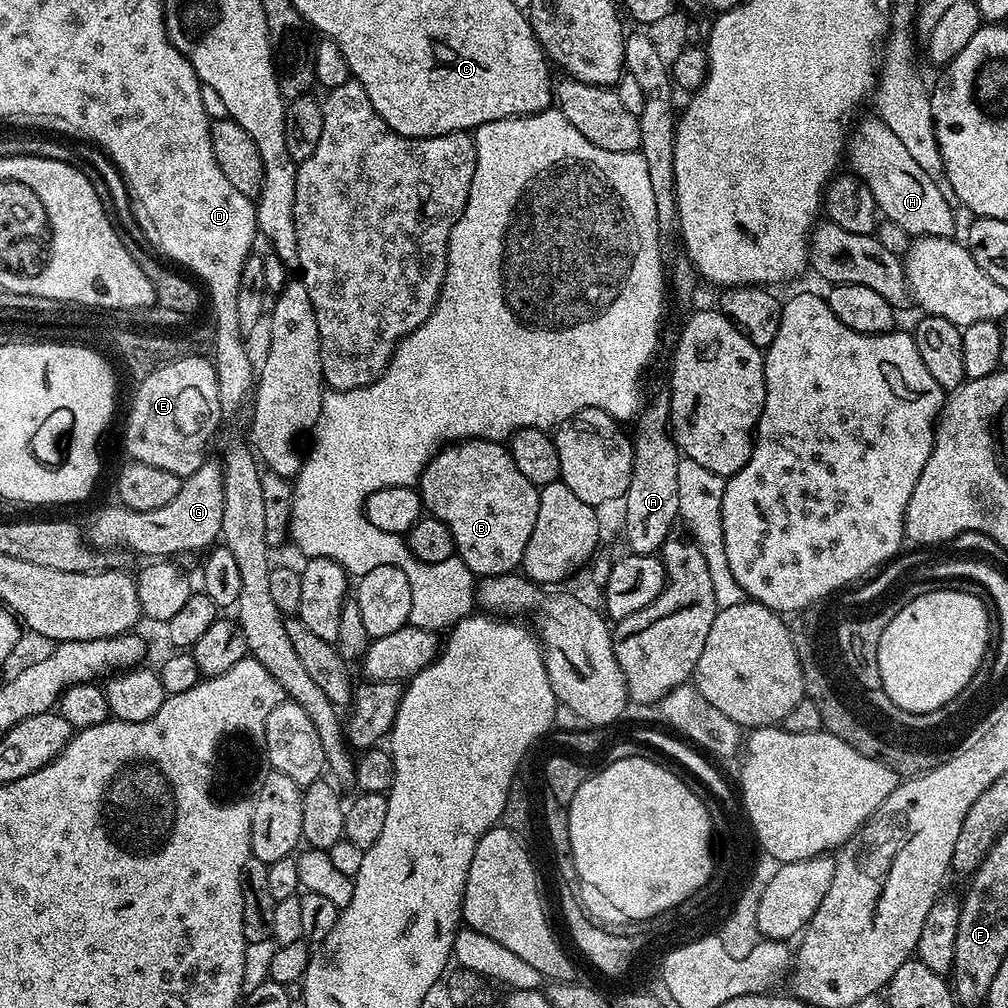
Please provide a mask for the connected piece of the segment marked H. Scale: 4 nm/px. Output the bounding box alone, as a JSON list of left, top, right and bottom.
[846,118,956,238]

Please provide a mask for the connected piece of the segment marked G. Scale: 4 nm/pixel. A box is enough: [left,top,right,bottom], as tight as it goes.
[86,462,224,558]

